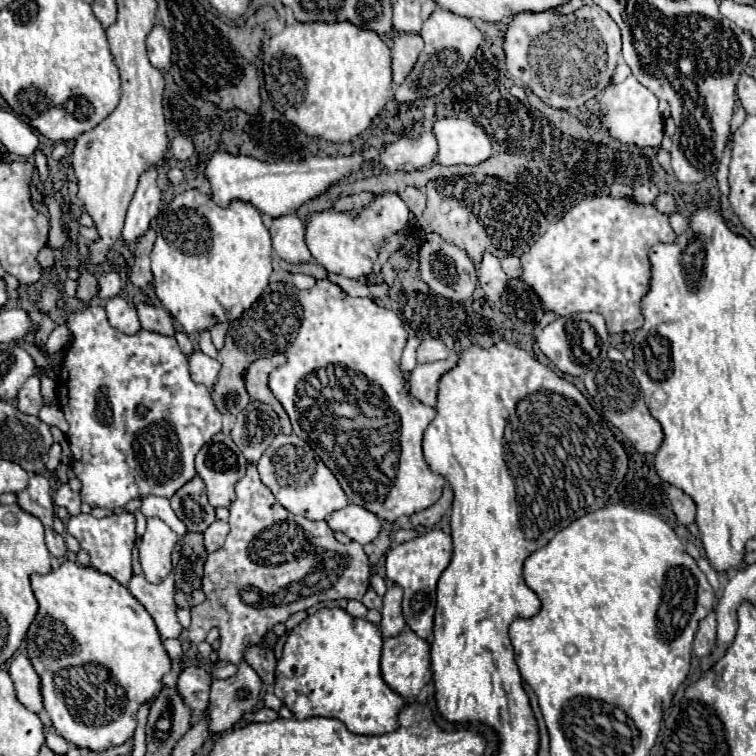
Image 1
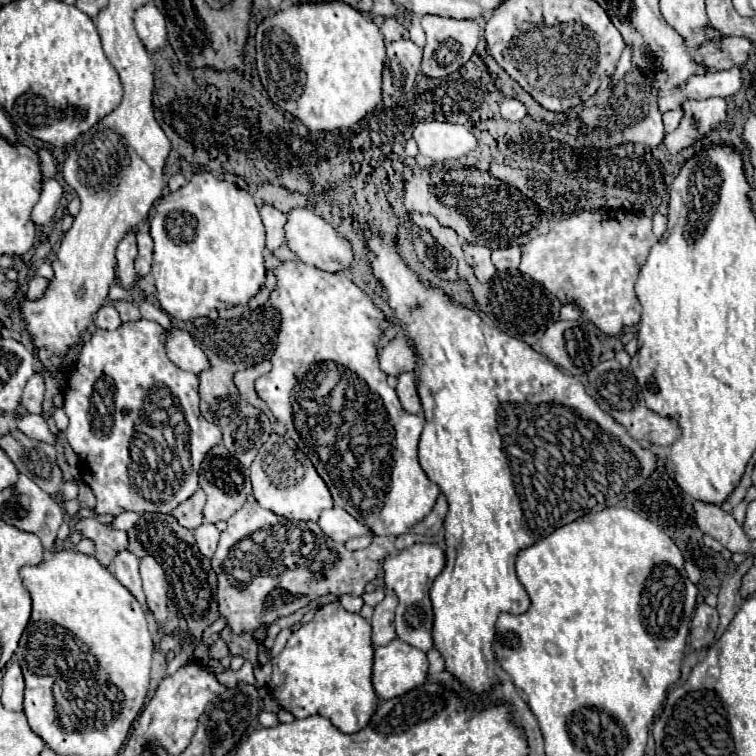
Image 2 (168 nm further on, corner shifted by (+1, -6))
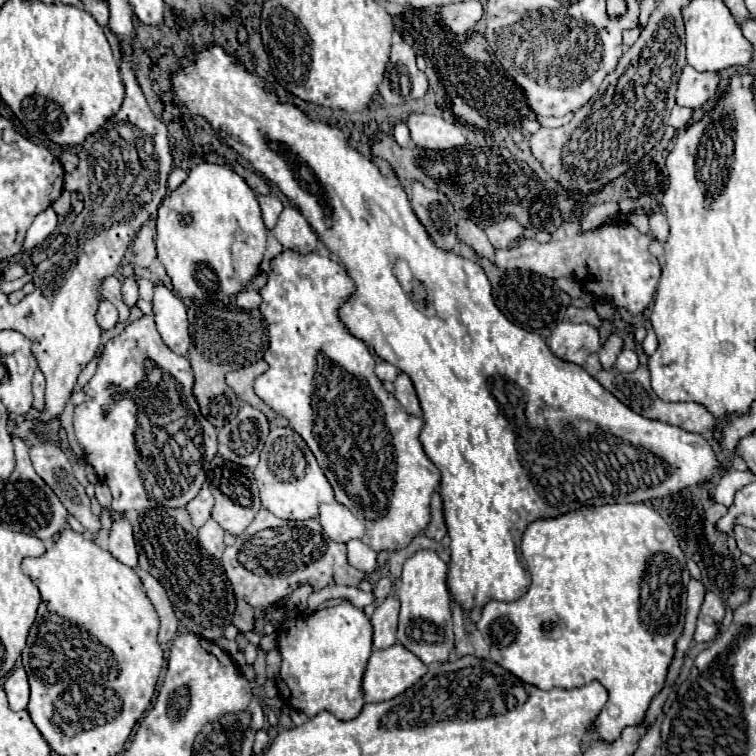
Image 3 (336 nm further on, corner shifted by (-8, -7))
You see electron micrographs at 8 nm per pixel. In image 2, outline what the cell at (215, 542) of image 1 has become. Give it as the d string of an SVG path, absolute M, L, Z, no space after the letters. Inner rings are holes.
M204 521L202 527L198 527L194 531L194 535L196 535L196 545L202 551L202 555L212 557L216 551L216 545L218 545L218 537L220 537L220 531L216 529L216 525Z

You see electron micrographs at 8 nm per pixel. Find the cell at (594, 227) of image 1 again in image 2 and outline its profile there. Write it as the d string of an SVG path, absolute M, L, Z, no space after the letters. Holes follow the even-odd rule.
M610 209L582 211L578 215L558 221L548 231L548 235L540 235L532 239L528 245L524 245L520 271L538 281L540 285L544 285L560 301L562 307L572 305L574 309L580 311L584 321L596 325L604 335L616 337L624 329L632 329L640 323L642 307L634 295L634 283L654 243L656 237L652 233L652 219L642 213L610 211Z

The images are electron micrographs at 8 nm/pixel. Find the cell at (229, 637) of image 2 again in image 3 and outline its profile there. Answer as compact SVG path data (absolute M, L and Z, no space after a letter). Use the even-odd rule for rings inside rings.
M237 600L237 608L233 614L233 624L237 626L237 630L253 630L253 614L255 608L249 602Z

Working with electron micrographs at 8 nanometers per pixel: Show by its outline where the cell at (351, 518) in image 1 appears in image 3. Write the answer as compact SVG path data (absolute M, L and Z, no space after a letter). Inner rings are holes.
M339 502L319 504L317 520L325 536L329 536L335 542L349 542L353 538L361 538L365 532L363 524L351 514L351 510Z

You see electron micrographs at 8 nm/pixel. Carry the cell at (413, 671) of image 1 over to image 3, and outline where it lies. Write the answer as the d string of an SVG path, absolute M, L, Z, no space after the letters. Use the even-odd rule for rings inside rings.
M399 642L385 650L373 650L361 682L363 698L365 702L391 700L411 688L425 672L427 666Z

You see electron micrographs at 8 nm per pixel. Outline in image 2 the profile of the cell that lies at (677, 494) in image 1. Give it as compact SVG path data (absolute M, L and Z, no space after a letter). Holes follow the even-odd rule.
M694 503L692 509L696 525L704 535L714 537L732 553L746 553L750 549L750 539L746 539L744 531L738 527L730 513L708 503Z

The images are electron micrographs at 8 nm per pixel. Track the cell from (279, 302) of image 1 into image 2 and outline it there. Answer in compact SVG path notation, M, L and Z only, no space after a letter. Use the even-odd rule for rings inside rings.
M262 305L262 309L248 309L238 319L216 319L208 321L206 317L194 319L186 325L188 333L194 337L194 343L202 347L202 351L210 359L210 371L202 371L200 375L200 411L218 427L228 425L234 419L234 413L240 411L240 393L232 381L234 373L240 369L254 367L256 363L270 359L276 343L278 343L278 329L280 329L280 315L272 305Z

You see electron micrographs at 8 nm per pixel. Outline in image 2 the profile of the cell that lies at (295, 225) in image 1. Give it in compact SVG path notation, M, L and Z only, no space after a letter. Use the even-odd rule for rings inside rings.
M264 205L260 207L260 215L266 227L266 247L270 251L276 251L278 247L286 245L286 237L284 237L284 225L286 225L286 215L280 213L278 209L274 209L272 205Z

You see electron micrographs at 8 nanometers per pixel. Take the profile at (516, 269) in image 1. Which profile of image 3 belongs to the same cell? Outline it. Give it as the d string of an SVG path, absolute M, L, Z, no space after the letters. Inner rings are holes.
M511 218L495 222L495 224L491 224L491 226L485 228L485 234L487 234L487 238L491 240L491 244L495 248L509 248L515 240L523 238L521 232L523 232L523 226L519 226Z

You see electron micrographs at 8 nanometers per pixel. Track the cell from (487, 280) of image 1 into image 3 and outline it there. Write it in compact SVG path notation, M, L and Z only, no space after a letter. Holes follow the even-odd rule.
M459 218L459 222L457 222L457 236L463 242L467 242L475 252L479 252L479 254L487 256L489 260L493 260L495 248L487 240L487 234L475 222L471 222L469 218Z

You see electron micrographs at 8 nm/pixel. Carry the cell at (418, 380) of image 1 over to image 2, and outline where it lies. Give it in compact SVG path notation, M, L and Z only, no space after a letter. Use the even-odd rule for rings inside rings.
M414 371L398 375L396 393L398 393L402 407L408 413L420 413L422 411L422 403L420 403L420 395L418 395L418 375Z

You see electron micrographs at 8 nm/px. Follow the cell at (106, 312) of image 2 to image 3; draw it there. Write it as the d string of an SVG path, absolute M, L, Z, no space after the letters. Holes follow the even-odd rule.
M99 300L99 308L97 308L97 314L95 314L95 320L103 330L113 328L117 324L117 308L107 300Z

